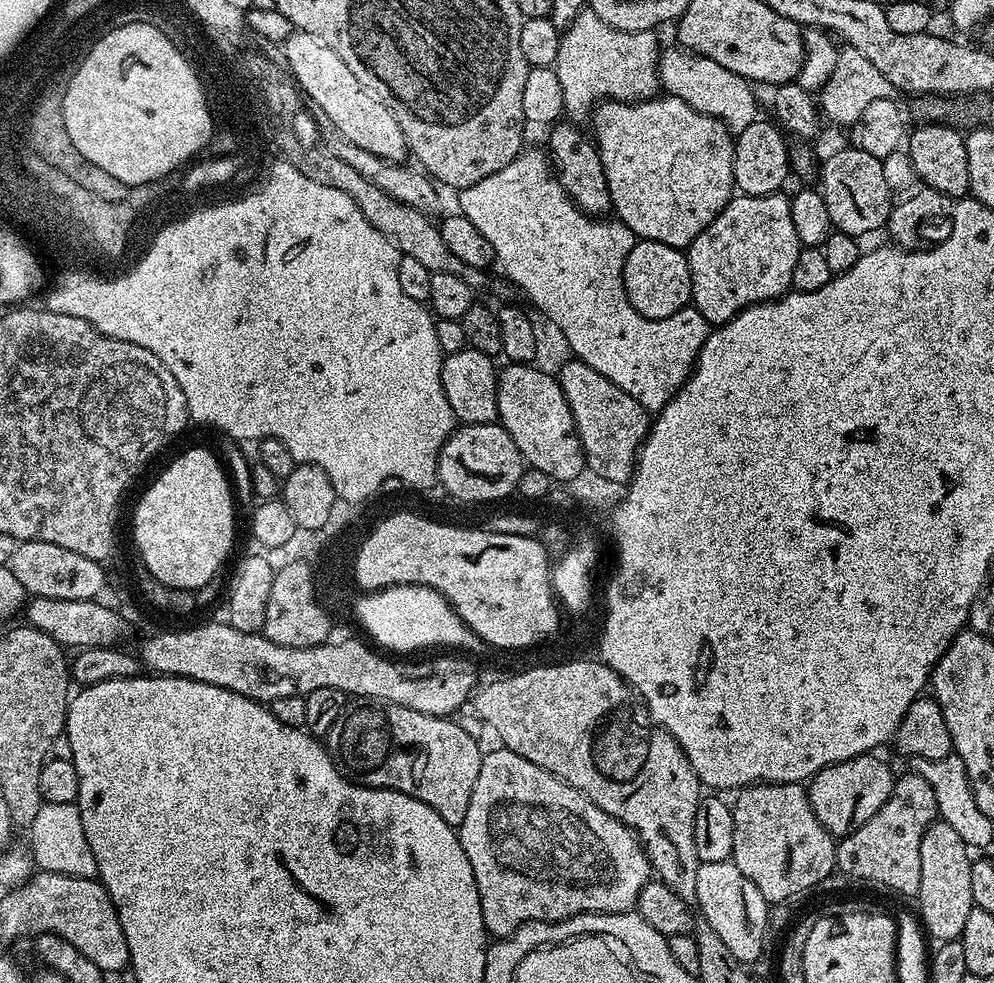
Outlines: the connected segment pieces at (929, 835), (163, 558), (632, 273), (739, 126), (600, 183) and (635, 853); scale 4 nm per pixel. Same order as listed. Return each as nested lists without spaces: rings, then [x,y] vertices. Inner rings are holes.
[[[937,819],[922,834],[922,882],[918,893],[918,920],[933,941],[959,940],[966,930],[966,917],[974,907],[970,894],[973,857],[966,842],[944,820]],[[969,855],[969,856],[968,856]],[[932,935],[932,936],[931,936]]]
[[[188,448],[181,454],[177,460],[172,460],[168,464],[168,469],[149,486],[144,492],[144,497],[136,504],[136,513],[132,516],[132,540],[136,543],[136,548],[140,551],[138,560],[145,564],[145,569],[155,579],[164,583],[168,587],[185,588],[195,590],[213,583],[217,579],[216,571],[224,564],[224,559],[232,552],[232,543],[236,540],[236,508],[232,505],[232,496],[234,497],[234,488],[230,483],[229,473],[225,465],[212,452],[207,452],[204,448]]]
[[[637,239],[623,264],[623,288],[634,310],[651,321],[660,321],[687,307],[692,299],[692,275],[687,255],[662,242]]]
[[[679,46],[665,47],[660,53],[660,86],[667,95],[686,102],[686,106],[721,120],[733,134],[746,130],[758,118],[756,96],[749,81],[734,74],[734,70],[726,70],[726,66],[718,66],[714,58],[698,56]]]
[[[557,123],[549,127],[548,148],[546,152],[551,157],[550,164],[556,173],[557,182],[564,187],[566,194],[585,212],[593,218],[604,218],[612,212],[610,186],[606,186],[606,170],[602,170],[602,158],[595,143],[575,123]]]
[[[496,746],[493,752],[483,753],[478,770],[478,782],[474,782],[474,794],[470,794],[470,806],[466,810],[466,818],[462,818],[458,826],[458,835],[462,842],[462,850],[466,850],[466,858],[470,858],[470,870],[474,870],[474,882],[478,886],[478,894],[482,902],[482,922],[489,937],[492,938],[511,936],[522,924],[530,922],[553,924],[556,920],[569,920],[571,916],[581,916],[587,912],[631,912],[636,907],[636,899],[642,886],[646,886],[653,875],[648,856],[644,853],[644,847],[640,845],[640,837],[631,828],[610,818],[606,810],[598,810],[598,806],[594,806],[594,802],[590,802],[586,794],[574,790],[574,786],[542,770],[542,766],[534,766],[534,762],[526,762],[522,754],[514,754],[503,746]]]

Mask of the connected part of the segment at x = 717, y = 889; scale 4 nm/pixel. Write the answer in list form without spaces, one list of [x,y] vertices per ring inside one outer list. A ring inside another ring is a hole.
[[[731,860],[706,862],[698,866],[698,890],[695,907],[700,908],[699,915],[722,938],[722,942],[745,966],[752,963],[764,952],[764,939],[768,936],[768,908],[770,901],[762,898],[762,890],[738,870]]]

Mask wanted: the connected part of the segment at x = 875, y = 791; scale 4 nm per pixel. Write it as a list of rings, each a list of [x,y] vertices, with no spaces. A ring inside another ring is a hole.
[[[865,754],[850,758],[846,762],[831,764],[823,768],[816,776],[812,777],[810,783],[807,785],[806,791],[810,806],[814,810],[814,814],[818,818],[820,825],[822,825],[833,838],[843,838],[847,836],[853,828],[870,822],[870,818],[874,818],[874,814],[878,814],[878,810],[882,810],[882,806],[890,798],[898,776],[897,773],[892,773],[892,768],[886,761],[879,760],[878,757],[879,755],[876,754]]]

